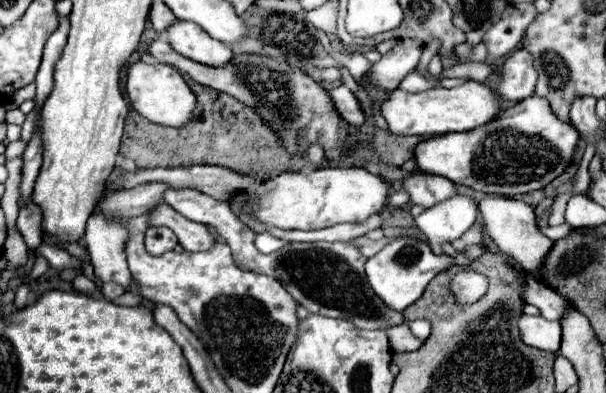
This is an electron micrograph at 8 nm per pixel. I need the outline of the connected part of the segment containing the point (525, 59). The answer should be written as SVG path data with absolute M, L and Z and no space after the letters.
M516 49L504 63L504 73L496 85L496 93L504 101L522 101L534 95L536 89L536 69L532 65L532 55L524 49Z

